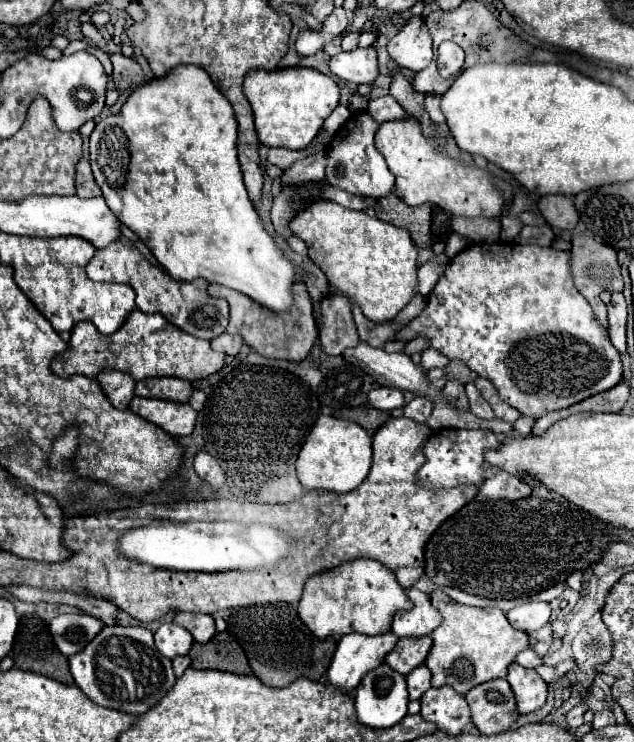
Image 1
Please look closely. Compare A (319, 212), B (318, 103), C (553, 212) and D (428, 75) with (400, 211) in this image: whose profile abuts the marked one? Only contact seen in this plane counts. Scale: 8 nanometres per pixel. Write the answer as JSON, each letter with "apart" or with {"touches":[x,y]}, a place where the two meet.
{"A":{"touches":[399,226]},"B":"apart","C":"apart","D":"apart"}

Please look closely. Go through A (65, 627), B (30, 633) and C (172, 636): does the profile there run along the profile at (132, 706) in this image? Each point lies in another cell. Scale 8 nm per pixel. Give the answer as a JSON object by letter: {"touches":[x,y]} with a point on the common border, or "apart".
{"A":{"touches":[87,643]},"B":{"touches":[69,671]},"C":{"touches":[158,651]}}

